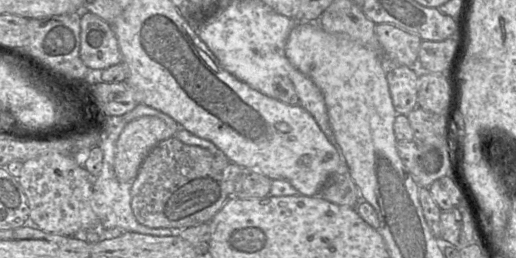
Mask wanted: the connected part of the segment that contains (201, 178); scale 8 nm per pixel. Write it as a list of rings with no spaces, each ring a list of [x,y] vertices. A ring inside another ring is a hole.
[[[175,136],[159,142],[148,153],[132,182],[131,207],[136,220],[150,228],[179,229],[210,222],[228,199],[221,172],[212,167],[213,158],[209,150],[186,145]]]

